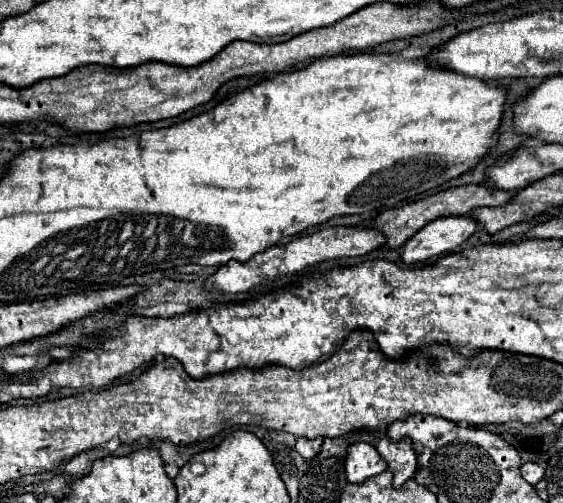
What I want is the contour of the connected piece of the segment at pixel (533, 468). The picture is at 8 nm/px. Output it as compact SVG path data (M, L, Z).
M524 463L524 465L520 467L520 471L522 471L522 477L524 477L530 485L536 485L536 483L544 477L544 469L542 469L538 463Z

